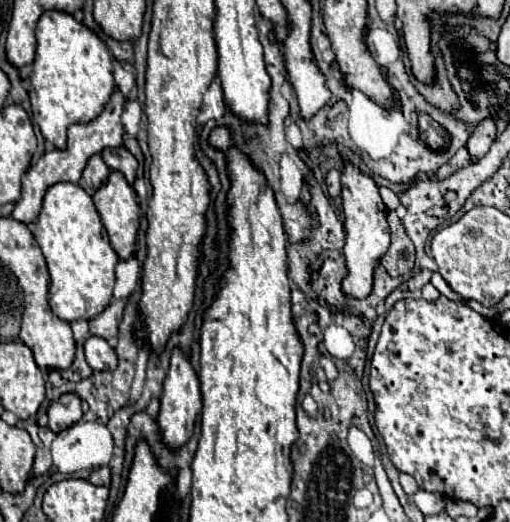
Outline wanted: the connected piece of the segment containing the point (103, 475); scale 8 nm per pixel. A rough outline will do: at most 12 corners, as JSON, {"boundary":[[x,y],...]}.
{"boundary":[[109,467],[91,473],[93,485],[109,487]]}

